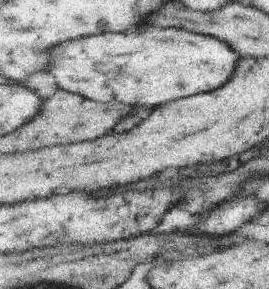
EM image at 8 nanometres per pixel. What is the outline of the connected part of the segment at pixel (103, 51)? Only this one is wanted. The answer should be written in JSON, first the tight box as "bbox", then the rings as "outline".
{"bbox":[49,25,239,107],"outline":[[[145,25],[141,29],[129,29],[123,33],[105,33],[92,35],[77,41],[65,41],[53,47],[53,65],[49,65],[49,75],[55,78],[56,86],[67,89],[71,93],[98,101],[119,101],[125,105],[151,105],[159,107],[167,101],[175,101],[181,97],[189,97],[195,93],[213,91],[225,85],[239,61],[239,55],[223,41],[199,33],[189,33],[183,29],[159,29]]]}

